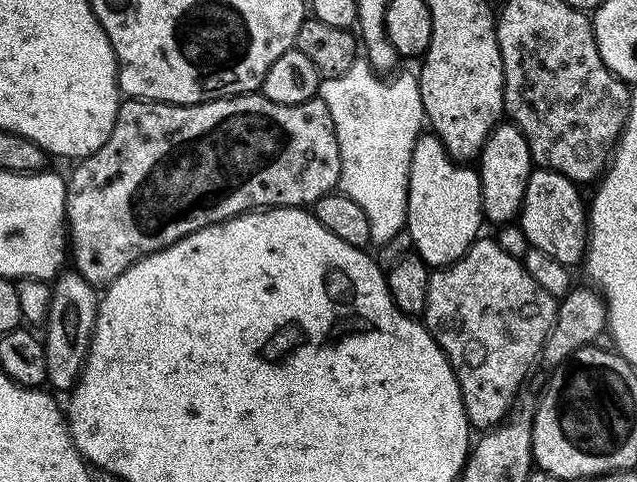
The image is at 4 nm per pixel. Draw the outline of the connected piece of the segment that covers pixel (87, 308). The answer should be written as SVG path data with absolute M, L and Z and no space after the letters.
M63 271L53 282L48 315L44 322L46 381L51 390L70 391L78 384L78 376L81 375L82 367L86 363L86 353L90 350L90 337L94 333L94 320L98 314L99 300L99 290L89 285L77 271Z

